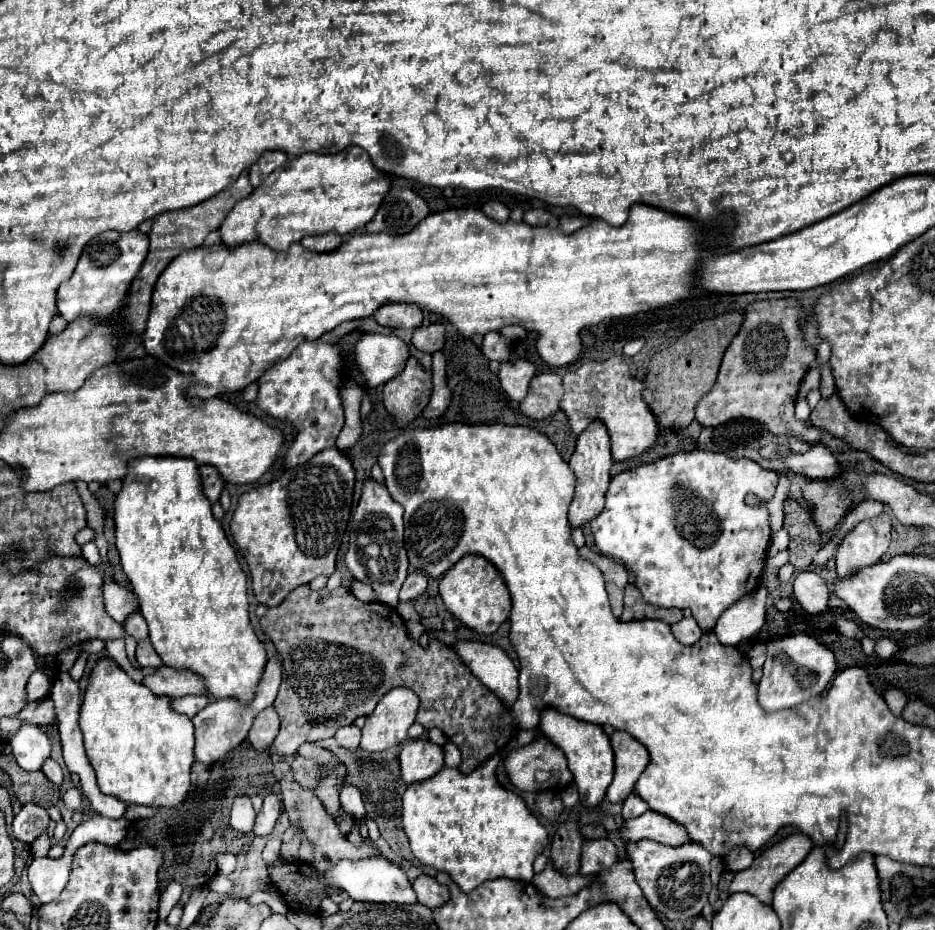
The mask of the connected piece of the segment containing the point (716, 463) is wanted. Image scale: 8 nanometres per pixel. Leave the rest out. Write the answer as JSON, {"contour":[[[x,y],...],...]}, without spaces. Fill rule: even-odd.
{"contour":[[[706,450],[678,452],[674,456],[666,456],[652,464],[642,464],[642,466],[636,466],[634,470],[626,470],[626,472],[620,472],[618,476],[614,476],[610,482],[610,488],[606,492],[606,506],[604,506],[602,514],[598,514],[590,522],[590,528],[592,528],[598,550],[604,556],[610,556],[614,560],[624,560],[624,564],[636,574],[636,586],[640,588],[646,602],[650,602],[654,606],[662,606],[662,608],[680,608],[680,610],[690,608],[694,614],[694,620],[702,626],[702,630],[710,630],[710,628],[714,628],[716,620],[720,618],[720,614],[726,608],[730,608],[736,600],[740,600],[742,596],[746,596],[754,588],[758,588],[758,578],[760,578],[764,558],[766,558],[766,548],[770,542],[770,520],[768,520],[768,510],[766,510],[764,502],[768,502],[774,496],[776,484],[778,484],[778,474],[774,470],[766,470],[748,458],[734,460],[726,454],[706,452]]]}

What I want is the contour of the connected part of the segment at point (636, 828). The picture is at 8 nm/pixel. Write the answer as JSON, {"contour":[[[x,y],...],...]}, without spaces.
{"contour":[[[652,810],[644,812],[638,818],[626,820],[620,828],[620,836],[624,842],[636,842],[642,838],[650,838],[668,846],[682,846],[692,842],[688,836],[688,830],[680,826],[678,822],[672,822],[664,814],[656,814]]]}

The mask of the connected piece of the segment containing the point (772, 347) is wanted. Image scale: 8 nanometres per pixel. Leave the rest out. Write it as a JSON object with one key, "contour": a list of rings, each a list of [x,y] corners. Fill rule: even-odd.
{"contour":[[[792,298],[762,300],[746,308],[744,324],[728,346],[712,390],[698,402],[696,420],[704,428],[716,428],[734,418],[764,422],[770,432],[798,434],[804,442],[818,442],[820,430],[794,418],[794,400],[816,350],[804,346],[798,326],[800,304]]]}

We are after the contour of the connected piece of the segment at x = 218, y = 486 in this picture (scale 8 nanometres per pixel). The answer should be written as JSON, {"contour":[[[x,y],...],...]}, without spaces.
{"contour":[[[200,466],[200,476],[202,476],[204,494],[214,504],[220,498],[220,492],[224,488],[224,480],[214,466]]]}

